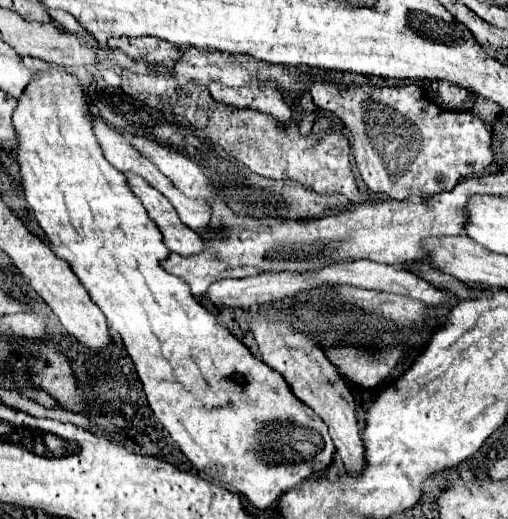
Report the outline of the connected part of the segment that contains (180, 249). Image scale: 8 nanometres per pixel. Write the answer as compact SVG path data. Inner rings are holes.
M126 173L126 177L128 177L130 189L142 201L150 219L162 231L164 243L168 245L170 251L174 251L178 255L196 255L196 253L210 249L210 243L202 235L194 233L190 227L186 227L178 219L174 207L162 193L154 191L150 185L146 185L146 181L142 177L138 177L134 173Z

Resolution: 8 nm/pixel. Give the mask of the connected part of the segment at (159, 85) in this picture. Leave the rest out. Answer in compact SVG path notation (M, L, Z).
M142 37L142 39L114 39L107 42L110 47L120 47L128 55L148 55L154 63L160 63L158 73L146 73L136 75L134 83L128 83L130 87L124 87L124 91L132 97L142 101L148 107L160 107L160 109L172 109L176 117L186 117L194 127L204 131L214 143L222 145L224 151L234 157L236 161L250 167L254 173L270 179L292 179L300 185L306 185L308 189L314 189L320 195L332 195L342 193L350 203L362 205L362 201L370 201L370 197L360 195L356 187L356 177L352 179L352 165L350 165L350 143L342 133L340 119L334 119L336 131L302 137L298 133L298 121L292 117L290 127L286 127L284 133L278 131L280 121L276 121L270 115L252 111L252 109L236 109L230 105L216 103L206 87L200 85L186 85L184 93L176 91L176 79L170 75L170 65L178 59L176 45L167 41L158 41L154 37Z

